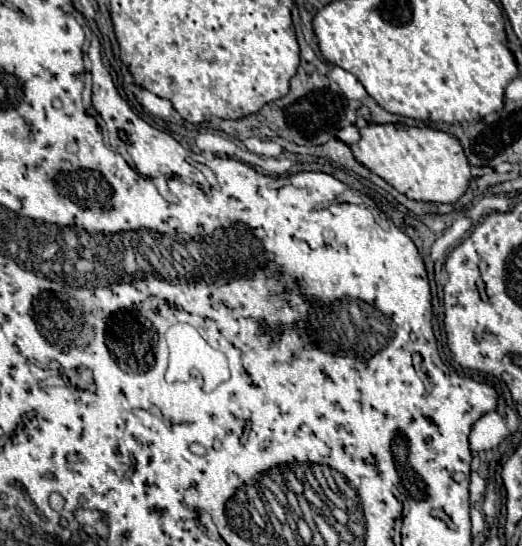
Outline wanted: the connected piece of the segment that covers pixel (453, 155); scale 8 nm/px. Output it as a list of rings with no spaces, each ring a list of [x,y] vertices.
[[[368,124],[360,128],[360,136],[362,138],[350,146],[356,160],[412,200],[454,204],[472,180],[470,162],[462,144],[452,134],[402,124]]]

